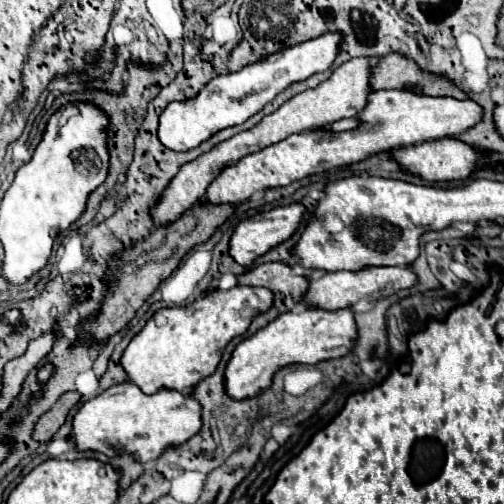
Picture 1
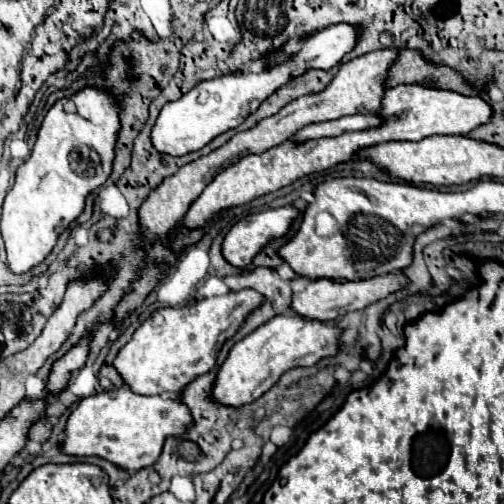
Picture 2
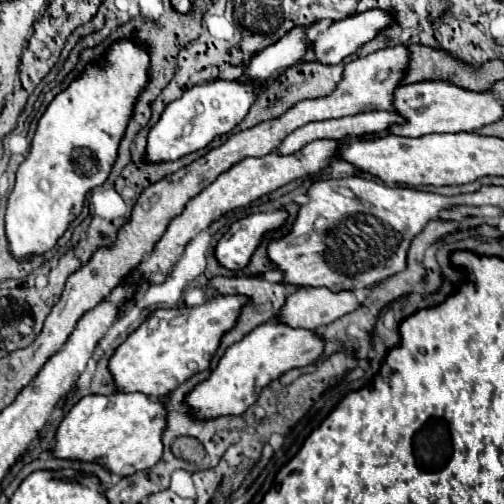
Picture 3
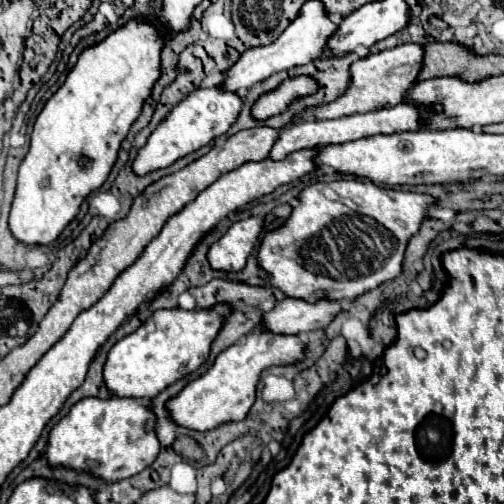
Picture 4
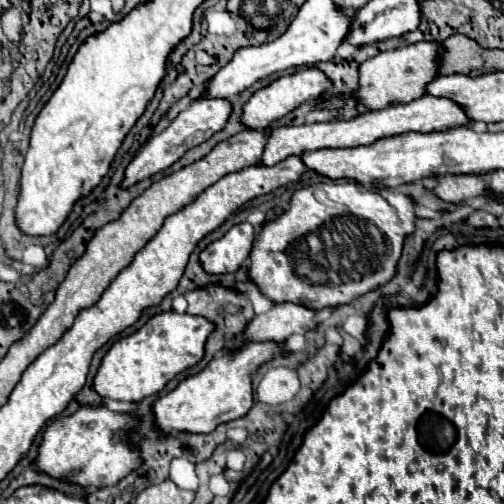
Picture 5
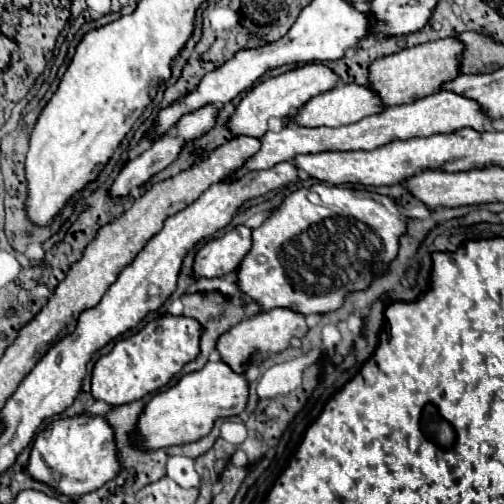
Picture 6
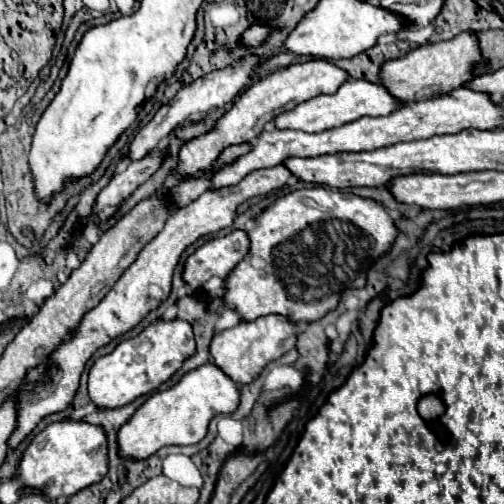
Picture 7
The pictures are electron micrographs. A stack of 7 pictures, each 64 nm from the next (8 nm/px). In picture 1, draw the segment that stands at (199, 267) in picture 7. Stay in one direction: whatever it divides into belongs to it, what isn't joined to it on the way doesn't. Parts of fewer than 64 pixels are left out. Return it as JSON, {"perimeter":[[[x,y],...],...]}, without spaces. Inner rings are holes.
{"perimeter":[[[288,204],[288,206],[278,206],[278,208],[272,208],[268,212],[260,212],[252,218],[246,218],[242,220],[232,236],[230,236],[230,244],[228,244],[228,252],[232,256],[234,262],[238,262],[240,266],[252,266],[252,262],[262,256],[264,252],[268,252],[270,248],[278,246],[280,242],[288,240],[294,230],[298,228],[300,220],[302,220],[302,214],[304,214],[304,206],[302,204]]]}

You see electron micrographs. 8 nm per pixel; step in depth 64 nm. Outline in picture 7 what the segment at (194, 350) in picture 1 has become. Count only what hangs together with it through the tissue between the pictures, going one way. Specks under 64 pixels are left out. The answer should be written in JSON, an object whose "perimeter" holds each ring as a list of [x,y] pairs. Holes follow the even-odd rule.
{"perimeter":[[[184,320],[152,322],[138,336],[122,340],[114,348],[114,352],[100,356],[92,364],[88,372],[88,396],[100,410],[122,408],[132,400],[146,396],[148,392],[164,384],[192,354],[194,354],[194,336],[188,322]]]}

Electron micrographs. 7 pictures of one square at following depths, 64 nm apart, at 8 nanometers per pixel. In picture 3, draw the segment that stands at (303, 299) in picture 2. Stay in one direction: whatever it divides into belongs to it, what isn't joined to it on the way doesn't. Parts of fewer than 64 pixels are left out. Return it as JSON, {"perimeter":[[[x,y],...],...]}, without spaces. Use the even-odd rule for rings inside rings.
{"perimeter":[[[300,288],[292,292],[284,308],[280,308],[280,316],[276,316],[282,324],[292,324],[292,328],[308,328],[318,330],[336,318],[352,312],[360,304],[358,292],[330,292],[328,288]]]}

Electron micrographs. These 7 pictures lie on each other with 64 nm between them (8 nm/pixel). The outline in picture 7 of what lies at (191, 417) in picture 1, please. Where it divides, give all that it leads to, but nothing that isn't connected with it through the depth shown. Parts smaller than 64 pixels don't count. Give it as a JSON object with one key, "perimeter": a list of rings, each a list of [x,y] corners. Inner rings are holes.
{"perimeter":[[[54,422],[34,436],[16,468],[20,488],[40,490],[46,498],[72,496],[102,480],[106,468],[106,436],[100,426],[86,422]]]}

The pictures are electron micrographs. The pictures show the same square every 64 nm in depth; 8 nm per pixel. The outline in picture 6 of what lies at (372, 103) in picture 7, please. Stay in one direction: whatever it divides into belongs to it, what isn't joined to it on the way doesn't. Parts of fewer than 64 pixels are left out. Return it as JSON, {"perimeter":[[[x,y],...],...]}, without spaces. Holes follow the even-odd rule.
{"perimeter":[[[338,84],[334,90],[314,96],[302,108],[298,108],[298,112],[292,116],[292,122],[296,126],[304,126],[304,128],[344,126],[344,124],[362,120],[364,116],[370,116],[372,112],[384,112],[384,104],[380,104],[380,96],[376,96],[376,92],[372,92],[372,88],[360,86],[360,84]]]}

